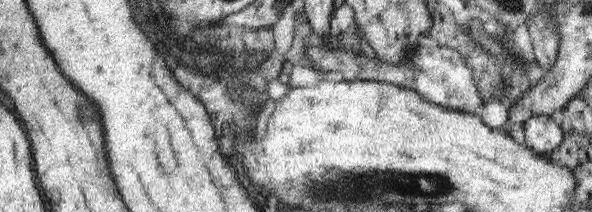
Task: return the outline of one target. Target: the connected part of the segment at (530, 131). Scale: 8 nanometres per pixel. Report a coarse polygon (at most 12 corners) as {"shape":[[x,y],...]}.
{"shape":[[549,115],[524,123],[524,143],[548,155],[564,131]]}

